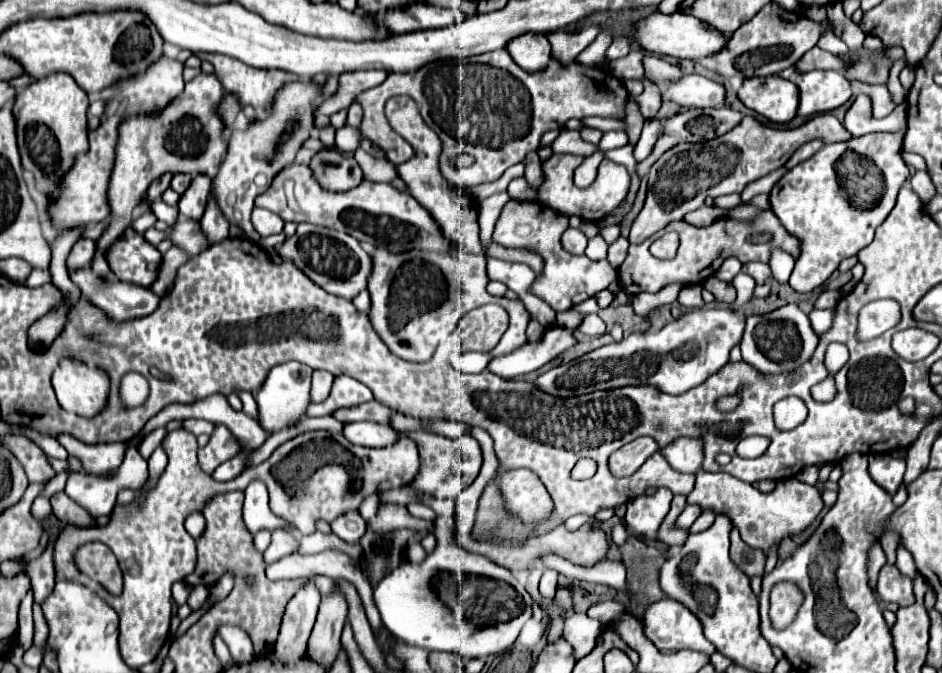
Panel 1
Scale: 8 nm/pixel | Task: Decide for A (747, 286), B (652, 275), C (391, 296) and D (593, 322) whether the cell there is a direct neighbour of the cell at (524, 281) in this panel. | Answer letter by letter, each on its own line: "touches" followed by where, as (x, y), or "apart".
A: apart
B: apart
C: touches (486, 269)
D: apart

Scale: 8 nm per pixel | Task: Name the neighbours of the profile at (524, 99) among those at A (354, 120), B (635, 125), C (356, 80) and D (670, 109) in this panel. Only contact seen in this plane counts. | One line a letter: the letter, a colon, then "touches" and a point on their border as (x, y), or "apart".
A: touches (361, 110)
B: touches (639, 113)
C: touches (371, 87)
D: touches (659, 109)

